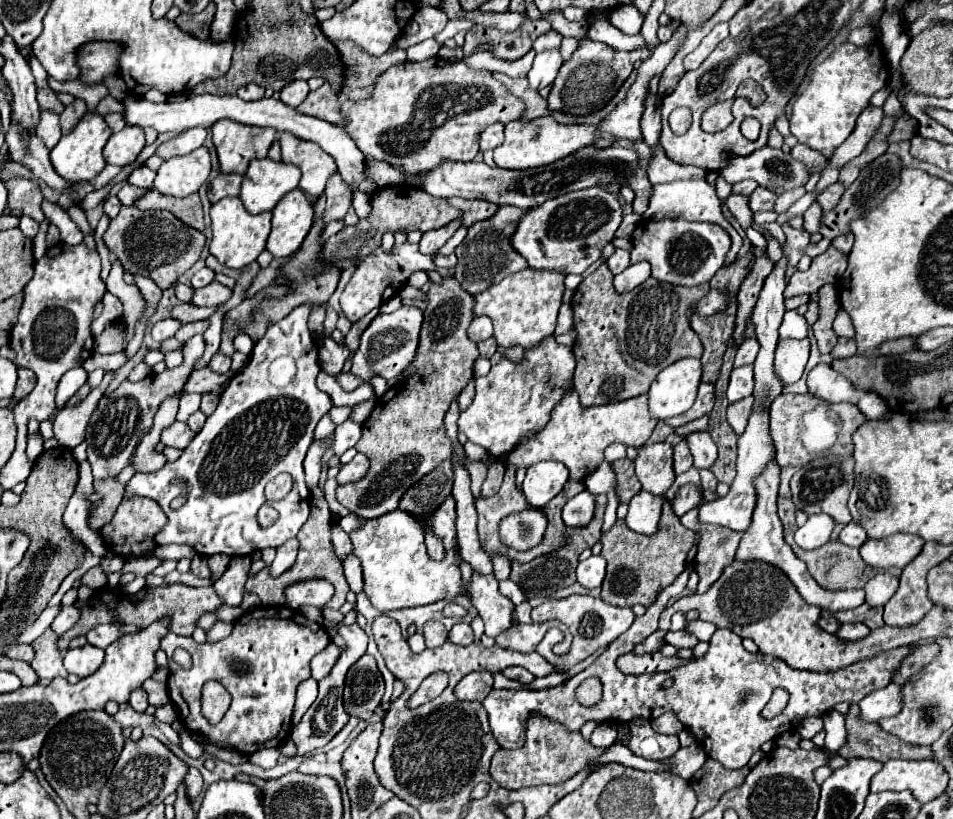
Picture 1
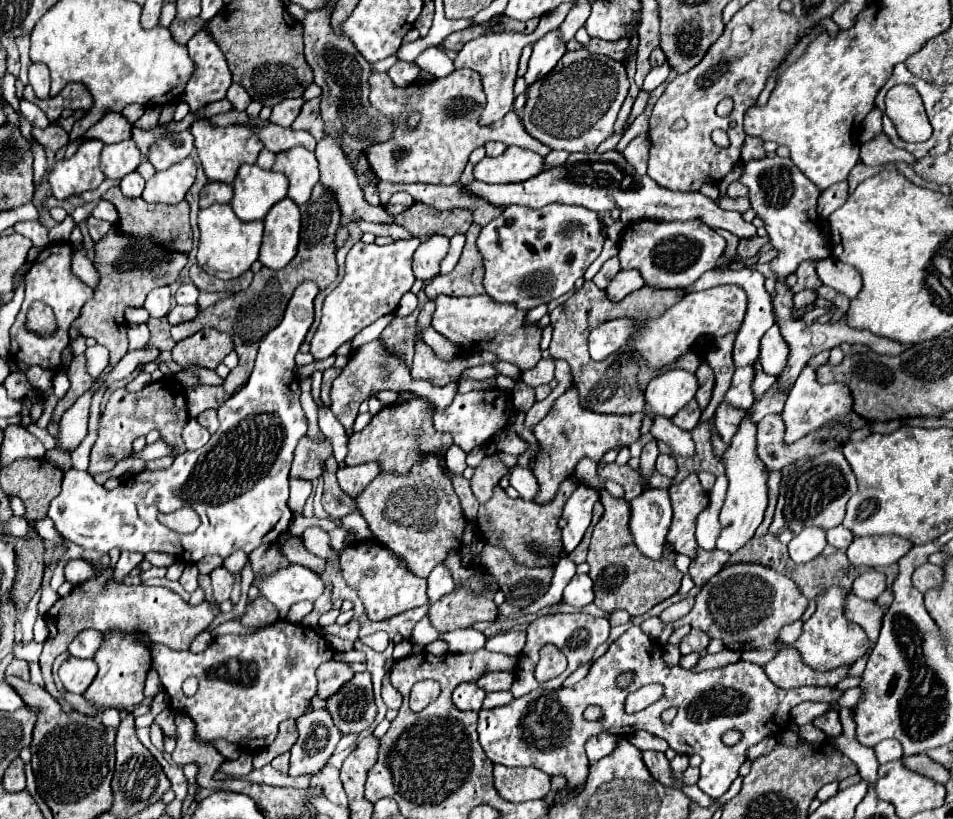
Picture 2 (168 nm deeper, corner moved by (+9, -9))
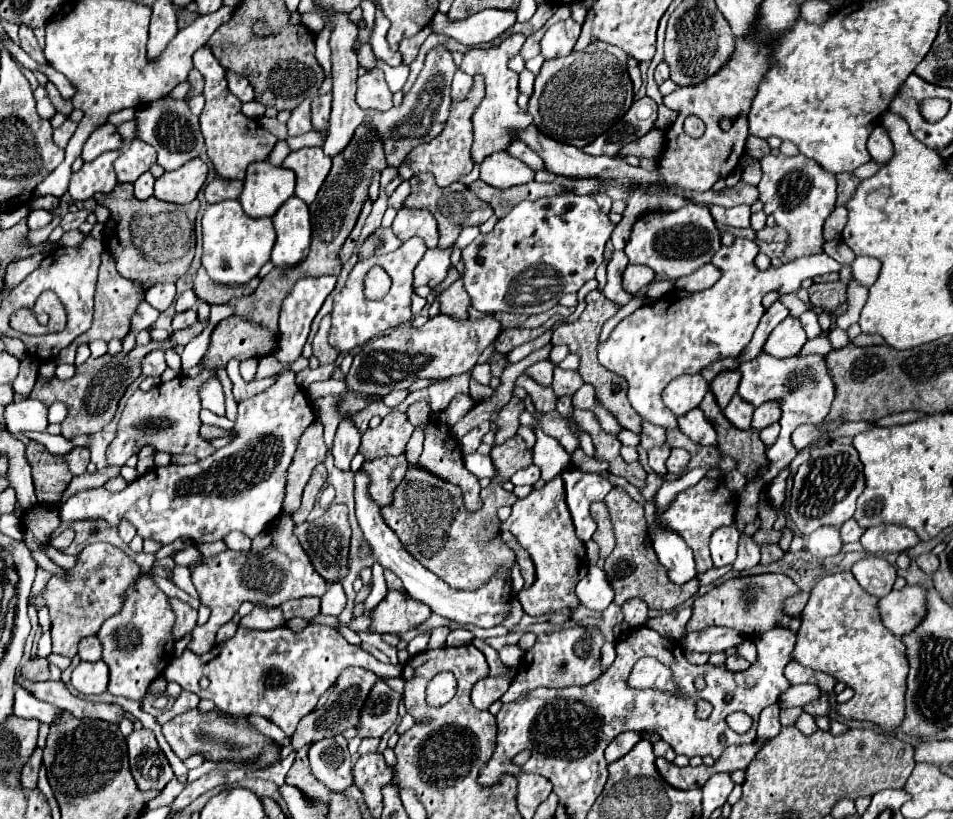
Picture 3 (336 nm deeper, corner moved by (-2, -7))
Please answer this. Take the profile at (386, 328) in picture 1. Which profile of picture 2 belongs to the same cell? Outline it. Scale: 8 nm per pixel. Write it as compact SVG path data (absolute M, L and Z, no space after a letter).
M380 338L356 348L352 354L350 354L350 360L348 364L344 366L342 374L334 380L332 384L332 392L330 392L330 410L332 414L338 418L338 422L346 428L348 434L352 434L352 424L358 416L358 406L372 398L374 394L382 392L382 390L394 390L394 392L404 392L404 390L410 390L414 392L416 396L426 396L428 400L432 400L436 404L438 410L446 410L450 404L452 404L452 398L458 394L458 382L450 382L442 388L438 386L432 386L430 382L414 382L410 378L410 372L408 372L408 366L404 362L404 358L400 354L394 354L390 352Z

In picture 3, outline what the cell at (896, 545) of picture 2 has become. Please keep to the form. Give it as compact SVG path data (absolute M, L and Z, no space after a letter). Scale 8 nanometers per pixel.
M873 526L867 528L861 536L861 544L871 554L889 554L889 552L905 552L917 546L921 540L915 530L907 526Z

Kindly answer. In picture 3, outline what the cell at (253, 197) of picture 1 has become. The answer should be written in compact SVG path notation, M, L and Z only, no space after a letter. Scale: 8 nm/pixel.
M253 162L247 168L245 188L239 196L243 212L251 218L273 216L277 208L293 196L295 174L265 162Z

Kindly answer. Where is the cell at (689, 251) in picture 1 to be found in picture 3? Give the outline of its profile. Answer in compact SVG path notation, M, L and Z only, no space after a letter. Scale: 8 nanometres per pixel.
M687 204L675 212L647 212L631 228L625 244L625 254L631 264L645 264L657 274L667 274L677 280L689 276L699 266L711 262L711 256L721 246L721 234L707 206Z

